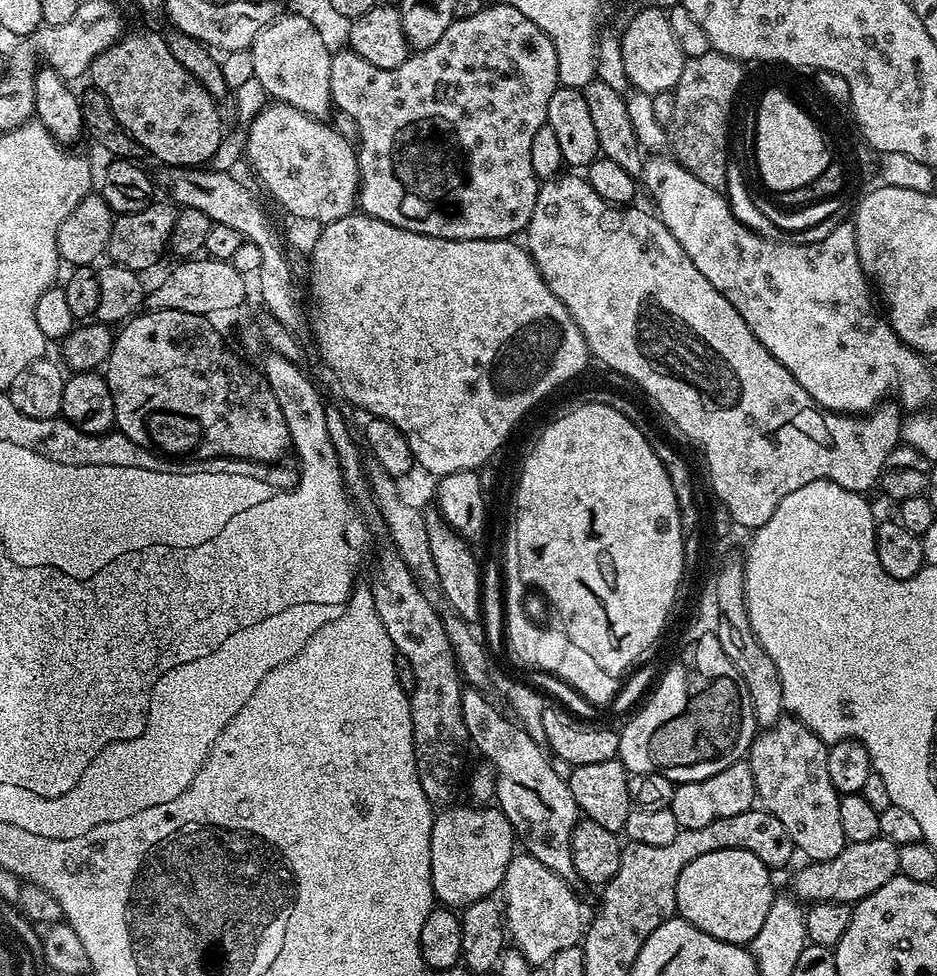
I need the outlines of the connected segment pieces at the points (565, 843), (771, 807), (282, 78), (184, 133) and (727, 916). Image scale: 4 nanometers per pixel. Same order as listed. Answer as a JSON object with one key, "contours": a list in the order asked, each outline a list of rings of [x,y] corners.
{"contours":[[[[465,687],[462,694],[462,722],[466,722],[468,739],[481,752],[483,759],[491,764],[495,769],[496,793],[495,803],[498,805],[504,817],[510,822],[513,833],[517,837],[524,839],[523,851],[527,855],[538,858],[542,866],[554,870],[563,880],[569,882],[577,879],[574,870],[574,862],[570,854],[570,838],[578,819],[578,809],[574,798],[570,794],[570,786],[567,780],[558,778],[556,775],[553,761],[545,752],[545,749],[526,732],[519,724],[513,722],[509,717],[503,716],[494,705],[486,698],[487,695],[473,687]]],[[[785,714],[781,716],[773,728],[763,729],[763,731],[757,735],[756,739],[752,741],[752,747],[748,749],[748,755],[746,757],[750,770],[754,774],[754,786],[756,787],[757,797],[764,811],[774,814],[774,818],[778,818],[778,822],[782,822],[782,826],[786,826],[786,834],[790,834],[795,851],[797,853],[805,852],[805,854],[809,856],[807,859],[812,862],[836,858],[846,845],[844,835],[842,834],[842,821],[840,821],[838,815],[841,793],[837,792],[835,786],[830,782],[830,770],[826,770],[828,750],[829,745],[825,744],[823,740],[820,740],[818,734],[811,732],[811,730],[808,729],[802,721],[797,720],[795,716]]],[[[291,10],[285,11],[286,14],[277,15],[274,22],[270,22],[270,26],[266,26],[266,30],[262,30],[262,34],[258,34],[258,38],[254,38],[251,50],[254,56],[254,76],[259,82],[262,82],[262,86],[265,87],[267,95],[271,97],[273,101],[279,102],[281,104],[289,104],[294,106],[298,110],[302,110],[307,116],[314,116],[317,118],[327,117],[328,111],[333,111],[334,105],[332,103],[332,95],[330,94],[330,62],[332,61],[332,52],[328,50],[326,43],[322,42],[321,35],[318,34],[314,26],[310,24],[304,17],[300,17],[296,12]]],[[[132,32],[120,37],[92,63],[90,77],[95,91],[101,92],[114,110],[114,118],[123,128],[144,147],[150,157],[157,156],[161,165],[177,168],[194,168],[209,163],[208,159],[220,148],[220,112],[217,101],[200,85],[198,78],[190,74],[181,62],[178,62],[170,50],[163,35],[156,32]]],[[[714,850],[710,854],[702,854],[678,874],[676,883],[676,911],[679,919],[698,926],[706,934],[731,944],[751,945],[753,938],[762,930],[762,922],[766,922],[766,914],[770,914],[770,906],[774,899],[772,892],[773,873],[762,862],[762,858],[754,858],[750,850]]]]}

